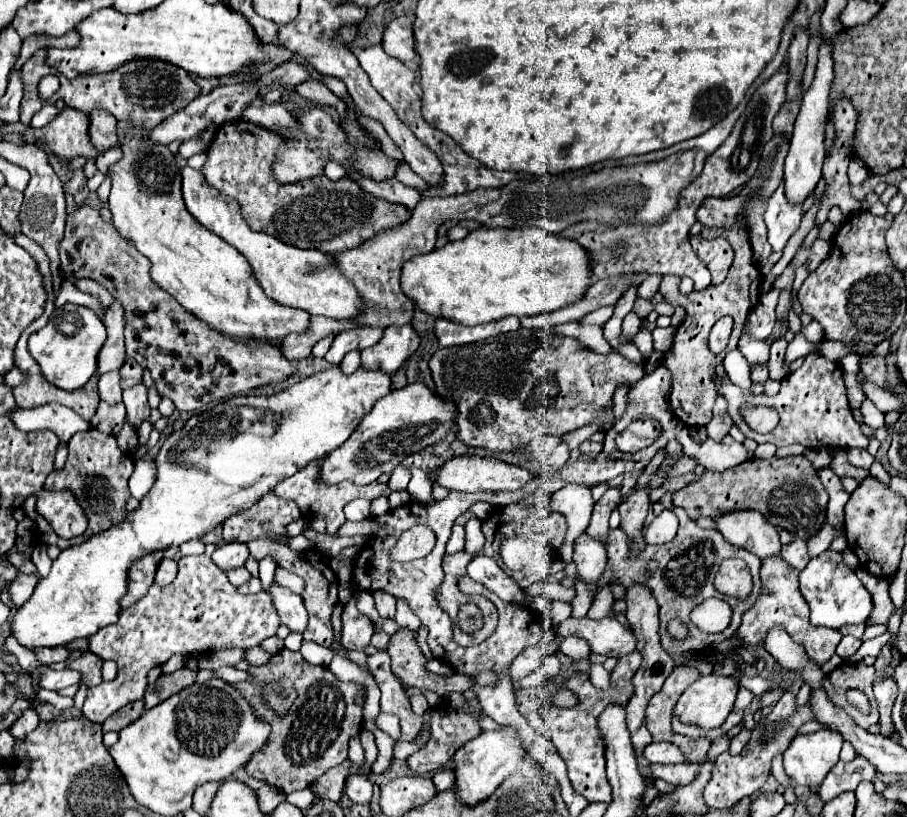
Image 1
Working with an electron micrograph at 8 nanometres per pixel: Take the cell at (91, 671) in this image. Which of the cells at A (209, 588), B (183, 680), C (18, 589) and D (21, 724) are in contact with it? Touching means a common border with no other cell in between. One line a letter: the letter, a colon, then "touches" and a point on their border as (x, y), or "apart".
A: touches (96, 654)
B: apart
C: apart
D: apart

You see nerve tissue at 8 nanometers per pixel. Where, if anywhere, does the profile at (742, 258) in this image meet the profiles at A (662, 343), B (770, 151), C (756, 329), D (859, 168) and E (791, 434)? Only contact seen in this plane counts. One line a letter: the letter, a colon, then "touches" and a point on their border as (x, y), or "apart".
A: touches (672, 341)
B: touches (747, 236)
C: touches (750, 311)
D: apart
E: touches (716, 385)

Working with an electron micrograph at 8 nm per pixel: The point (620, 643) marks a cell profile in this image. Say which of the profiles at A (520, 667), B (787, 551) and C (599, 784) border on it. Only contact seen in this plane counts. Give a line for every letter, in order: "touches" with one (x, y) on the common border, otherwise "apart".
A: apart
B: apart
C: touches (627, 654)

